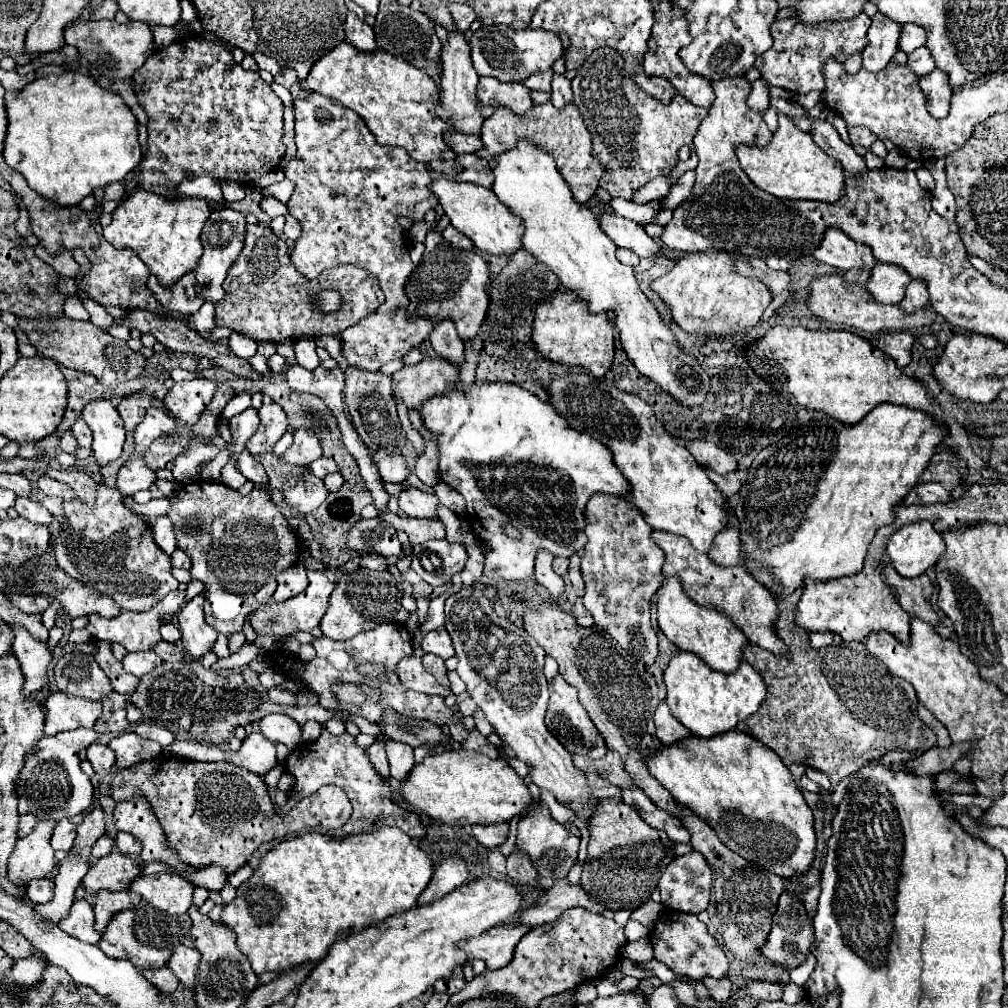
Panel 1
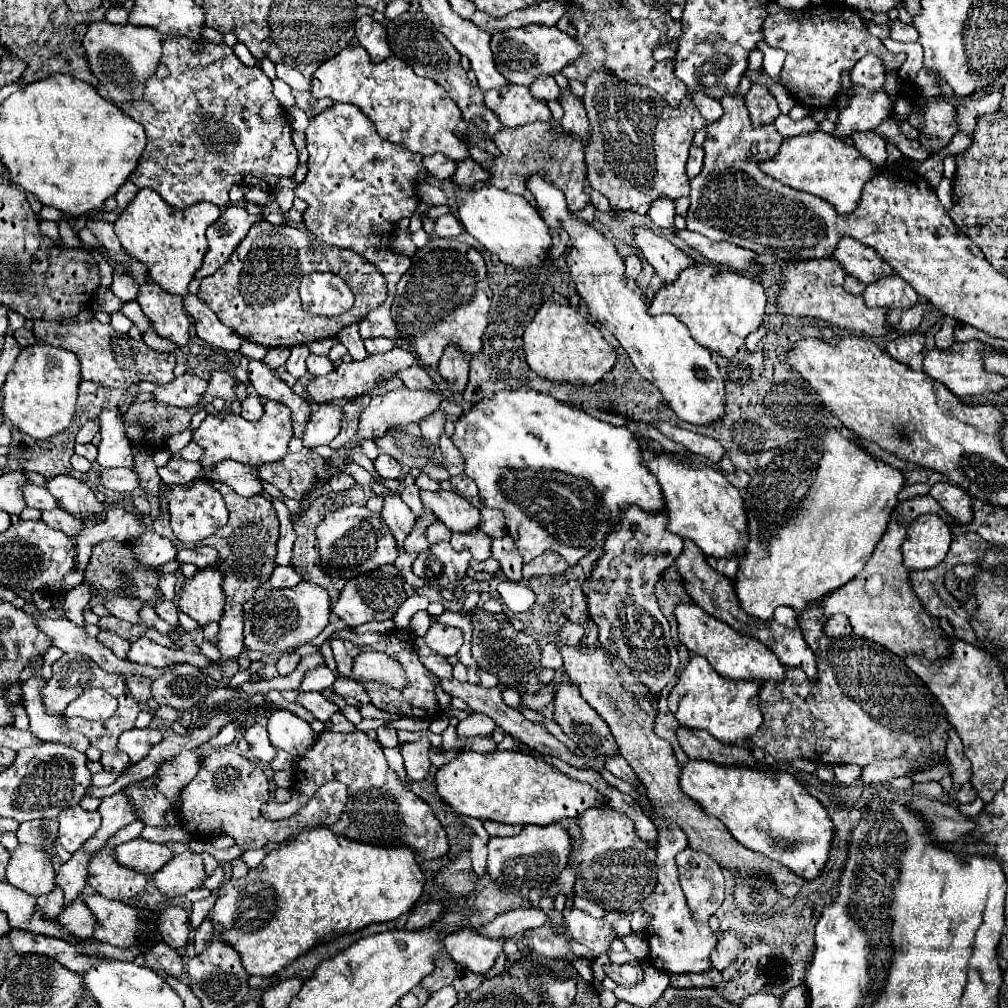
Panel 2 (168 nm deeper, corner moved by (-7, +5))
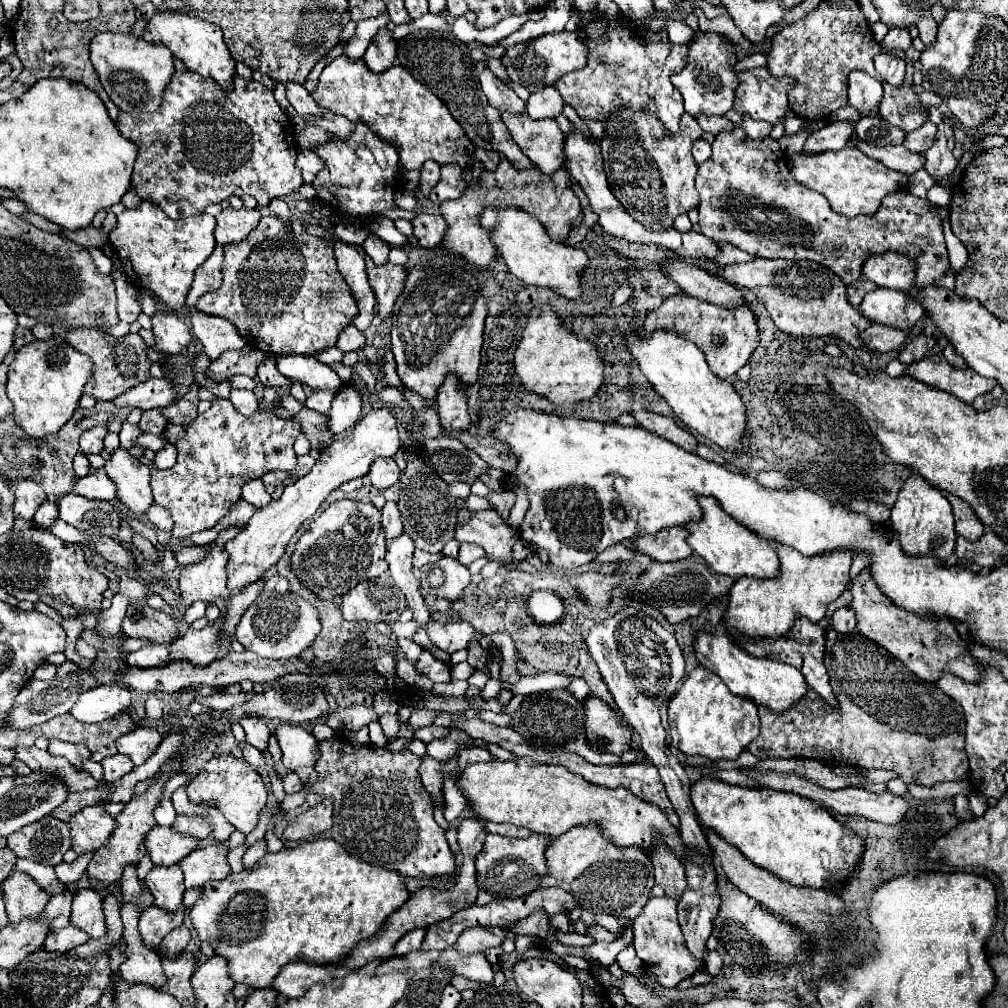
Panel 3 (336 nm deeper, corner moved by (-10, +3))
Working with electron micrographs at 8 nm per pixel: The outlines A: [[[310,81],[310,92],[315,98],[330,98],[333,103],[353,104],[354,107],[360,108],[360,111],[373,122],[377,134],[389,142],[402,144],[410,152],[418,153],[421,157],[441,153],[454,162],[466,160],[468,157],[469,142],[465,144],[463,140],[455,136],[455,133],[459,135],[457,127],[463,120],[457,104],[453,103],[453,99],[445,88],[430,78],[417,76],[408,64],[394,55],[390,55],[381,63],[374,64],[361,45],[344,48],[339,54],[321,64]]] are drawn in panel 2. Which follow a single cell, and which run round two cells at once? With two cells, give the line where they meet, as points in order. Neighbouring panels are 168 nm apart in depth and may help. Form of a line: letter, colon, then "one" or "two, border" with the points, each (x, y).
A: one

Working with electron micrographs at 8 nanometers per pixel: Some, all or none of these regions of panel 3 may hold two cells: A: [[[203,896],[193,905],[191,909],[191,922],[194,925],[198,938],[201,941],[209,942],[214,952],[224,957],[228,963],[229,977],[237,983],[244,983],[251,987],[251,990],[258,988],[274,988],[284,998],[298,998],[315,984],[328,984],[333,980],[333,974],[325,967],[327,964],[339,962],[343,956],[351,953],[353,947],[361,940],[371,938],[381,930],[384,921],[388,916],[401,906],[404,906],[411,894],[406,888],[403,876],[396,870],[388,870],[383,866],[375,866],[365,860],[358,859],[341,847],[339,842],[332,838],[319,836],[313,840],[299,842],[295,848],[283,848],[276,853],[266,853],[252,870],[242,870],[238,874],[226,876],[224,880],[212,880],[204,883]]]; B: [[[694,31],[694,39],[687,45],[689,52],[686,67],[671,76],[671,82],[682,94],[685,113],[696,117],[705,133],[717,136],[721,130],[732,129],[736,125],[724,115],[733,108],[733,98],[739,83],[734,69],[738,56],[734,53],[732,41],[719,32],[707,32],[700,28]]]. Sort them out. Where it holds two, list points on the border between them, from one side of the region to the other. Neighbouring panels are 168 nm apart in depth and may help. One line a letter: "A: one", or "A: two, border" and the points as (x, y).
A: two, border (324, 965), (306, 960), (288, 962), (275, 976), (271, 986)
B: two, border (723, 115), (698, 113), (694, 116)

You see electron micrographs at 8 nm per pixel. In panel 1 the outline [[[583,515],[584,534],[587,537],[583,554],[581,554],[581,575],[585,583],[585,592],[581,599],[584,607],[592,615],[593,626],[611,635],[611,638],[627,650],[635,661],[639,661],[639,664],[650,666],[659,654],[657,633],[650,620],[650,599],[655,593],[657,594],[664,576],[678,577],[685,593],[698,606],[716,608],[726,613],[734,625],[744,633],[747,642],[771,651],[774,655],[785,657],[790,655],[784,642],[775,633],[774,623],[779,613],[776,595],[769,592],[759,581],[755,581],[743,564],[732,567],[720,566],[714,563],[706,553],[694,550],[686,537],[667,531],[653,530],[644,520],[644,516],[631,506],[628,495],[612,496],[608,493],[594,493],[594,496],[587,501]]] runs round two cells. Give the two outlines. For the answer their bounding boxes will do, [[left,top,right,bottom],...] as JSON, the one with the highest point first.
[[581,493,665,666],[651,530,790,657]]

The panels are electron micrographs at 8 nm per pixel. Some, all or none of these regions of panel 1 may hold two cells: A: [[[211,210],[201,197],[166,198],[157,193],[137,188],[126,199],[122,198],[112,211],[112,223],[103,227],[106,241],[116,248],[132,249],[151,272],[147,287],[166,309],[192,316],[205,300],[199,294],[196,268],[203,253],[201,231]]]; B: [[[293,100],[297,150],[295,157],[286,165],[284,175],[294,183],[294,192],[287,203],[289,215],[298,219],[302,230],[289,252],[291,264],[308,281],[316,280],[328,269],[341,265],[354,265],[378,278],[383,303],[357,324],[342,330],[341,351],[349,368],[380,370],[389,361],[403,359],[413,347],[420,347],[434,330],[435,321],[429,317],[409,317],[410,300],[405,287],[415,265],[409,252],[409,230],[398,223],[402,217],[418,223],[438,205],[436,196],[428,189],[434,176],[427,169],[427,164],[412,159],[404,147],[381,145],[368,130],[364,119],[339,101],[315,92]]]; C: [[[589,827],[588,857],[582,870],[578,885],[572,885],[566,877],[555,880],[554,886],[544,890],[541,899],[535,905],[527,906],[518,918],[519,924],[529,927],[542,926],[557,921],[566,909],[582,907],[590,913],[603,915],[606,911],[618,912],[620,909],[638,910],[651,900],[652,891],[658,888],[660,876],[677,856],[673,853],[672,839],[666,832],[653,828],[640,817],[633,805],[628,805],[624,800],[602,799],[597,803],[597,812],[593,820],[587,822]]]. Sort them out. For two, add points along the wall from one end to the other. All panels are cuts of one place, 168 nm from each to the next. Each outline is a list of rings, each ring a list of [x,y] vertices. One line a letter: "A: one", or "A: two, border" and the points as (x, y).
A: two, border (195, 268), (193, 267), (171, 284), (166, 285), (160, 283), (151, 274)
B: one
C: two, border (578, 884), (594, 898), (609, 909)

